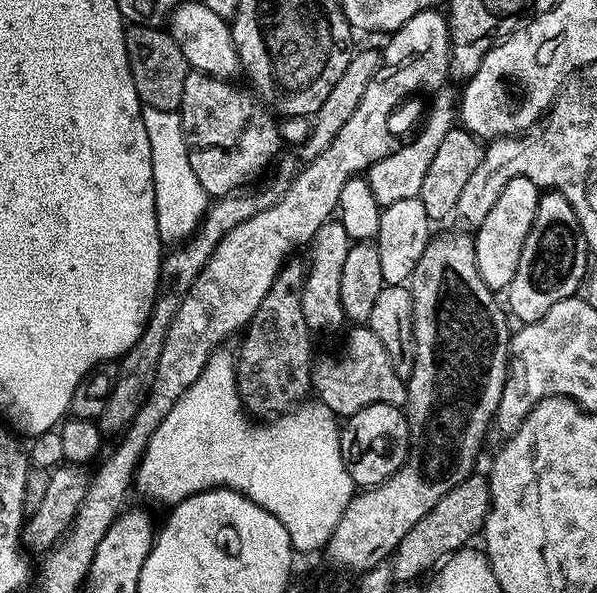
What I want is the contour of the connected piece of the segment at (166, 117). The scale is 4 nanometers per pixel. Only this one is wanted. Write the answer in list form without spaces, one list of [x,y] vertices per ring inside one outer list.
[[[143,108],[143,123],[149,132],[149,148],[153,160],[155,211],[160,243],[182,244],[199,229],[209,205],[209,195],[201,188],[201,180],[189,168],[189,152],[185,144],[183,119],[176,111],[161,108]]]

